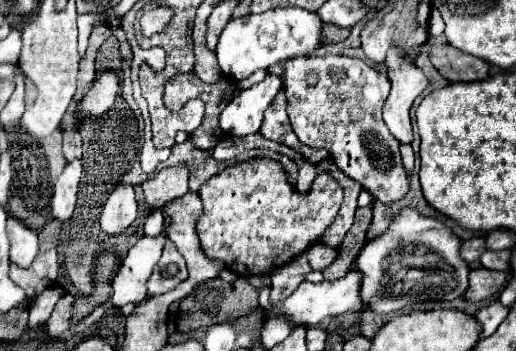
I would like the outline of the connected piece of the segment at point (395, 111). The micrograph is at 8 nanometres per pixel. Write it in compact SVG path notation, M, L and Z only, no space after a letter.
M392 50L386 60L388 78L392 82L392 100L384 104L384 122L400 142L412 142L410 108L416 96L426 88L428 80L420 68L402 52Z

